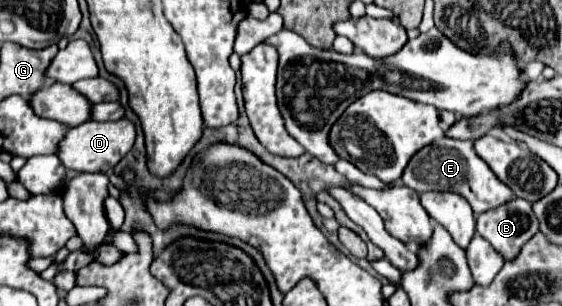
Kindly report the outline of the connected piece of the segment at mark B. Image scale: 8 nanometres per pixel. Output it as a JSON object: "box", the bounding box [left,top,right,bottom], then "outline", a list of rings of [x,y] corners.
{"box":[476,198,538,262],"outline":[[[516,198],[500,208],[488,210],[476,220],[478,234],[488,240],[504,262],[514,260],[518,250],[538,232],[538,220],[530,202]]]}

